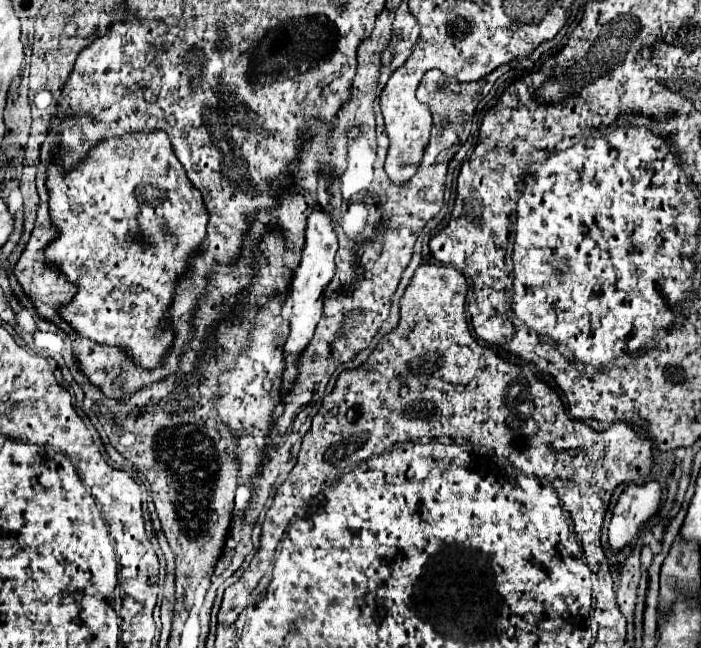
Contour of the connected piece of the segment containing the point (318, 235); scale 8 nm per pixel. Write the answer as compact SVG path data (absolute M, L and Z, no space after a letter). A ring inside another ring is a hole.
M314 210L308 220L306 220L306 244L302 250L302 260L300 266L294 272L294 280L292 280L292 316L290 316L290 336L286 340L284 352L286 352L286 362L288 368L284 372L284 390L290 386L290 382L294 382L298 368L296 368L296 360L298 354L308 346L308 342L314 336L316 324L322 316L322 300L324 300L324 290L328 286L328 282L334 276L334 254L338 250L338 238L334 232L334 224L332 224L332 214L328 210Z

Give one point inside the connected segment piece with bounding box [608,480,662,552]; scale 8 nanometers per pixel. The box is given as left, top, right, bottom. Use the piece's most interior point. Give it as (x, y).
(637, 503)

